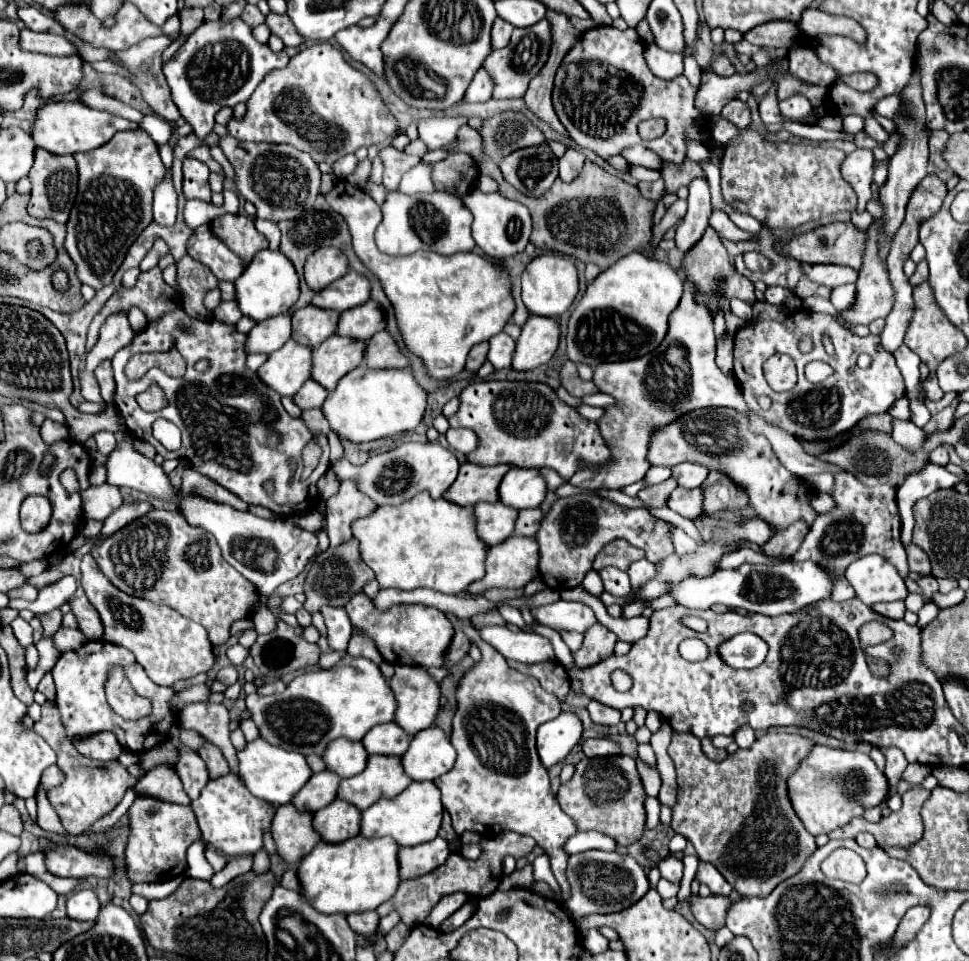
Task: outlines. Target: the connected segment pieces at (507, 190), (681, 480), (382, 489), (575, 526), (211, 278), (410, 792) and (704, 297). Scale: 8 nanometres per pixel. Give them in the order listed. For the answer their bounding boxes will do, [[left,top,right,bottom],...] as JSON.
[[458,125,657,269],[673,463,709,489],[333,443,459,505],[535,495,675,591],[177,255,219,311],[361,781,443,847],[685,229,757,333]]

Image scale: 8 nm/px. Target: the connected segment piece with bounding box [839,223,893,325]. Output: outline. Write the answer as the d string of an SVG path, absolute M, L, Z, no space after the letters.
M879 223L867 229L867 247L863 255L863 267L857 279L857 301L849 311L841 313L839 321L853 325L869 325L879 317L887 317L893 309L893 287L889 283L887 267L877 257L877 233Z

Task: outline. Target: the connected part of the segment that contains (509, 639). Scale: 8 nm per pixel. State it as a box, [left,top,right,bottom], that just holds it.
[479,627,557,663]

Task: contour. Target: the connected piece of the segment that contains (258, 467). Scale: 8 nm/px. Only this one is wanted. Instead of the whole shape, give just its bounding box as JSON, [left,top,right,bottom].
[111,309,329,515]

